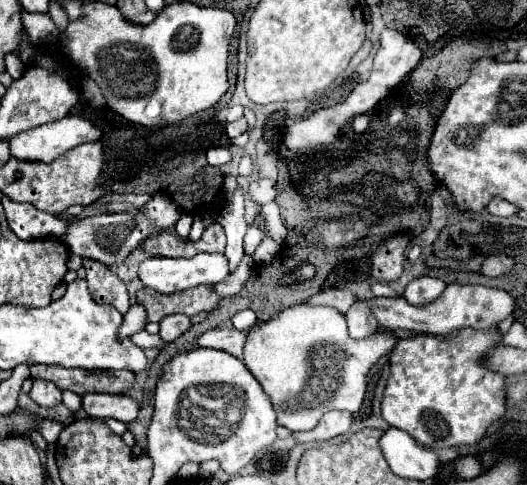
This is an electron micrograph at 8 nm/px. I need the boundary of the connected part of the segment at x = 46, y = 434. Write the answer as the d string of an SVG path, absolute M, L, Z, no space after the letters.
M43 420L43 422L39 424L39 432L43 434L43 438L45 438L49 444L57 442L61 430L63 430L63 426L61 426L59 422L53 422L53 420Z

